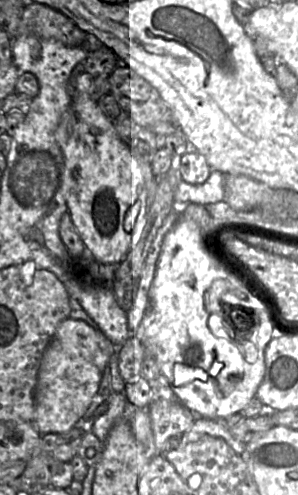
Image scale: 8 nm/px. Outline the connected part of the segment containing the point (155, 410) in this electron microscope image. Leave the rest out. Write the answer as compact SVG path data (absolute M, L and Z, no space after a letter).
M162 373L148 383L150 401L147 411L151 419L156 452L163 454L166 452L167 440L188 431L194 423L195 415L178 399Z

